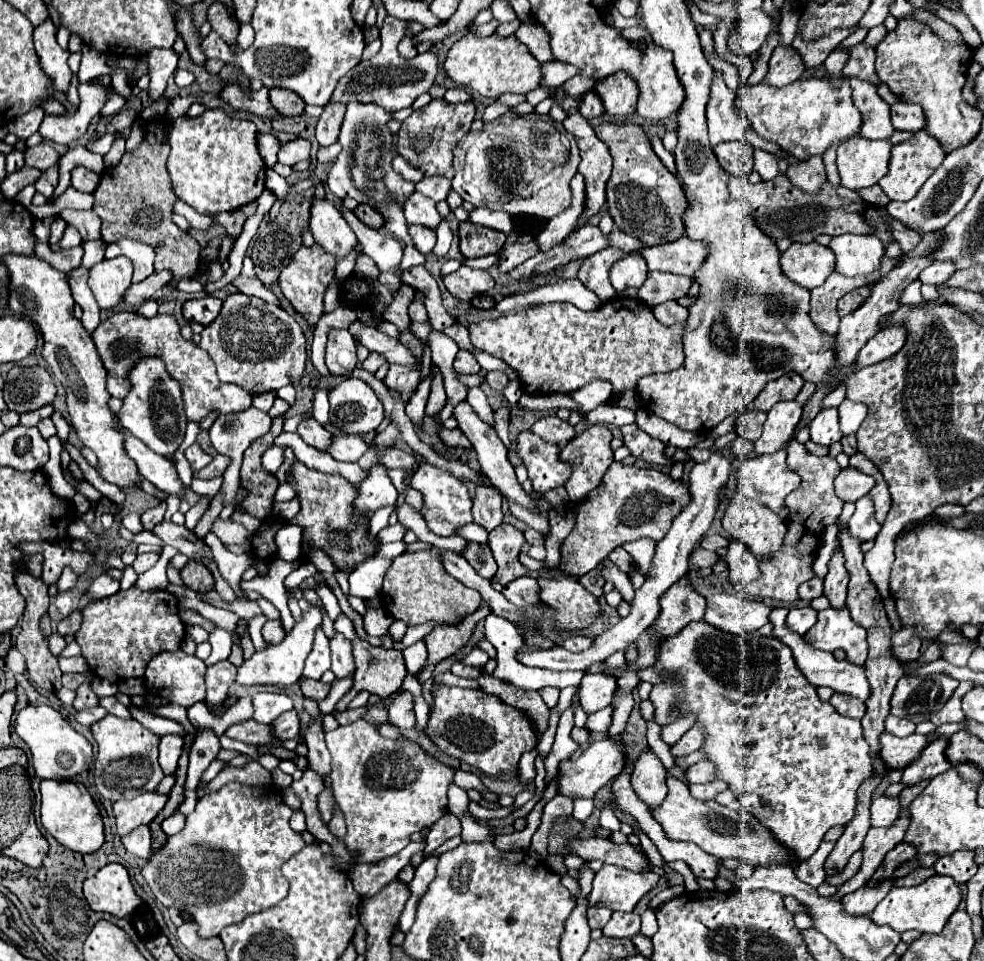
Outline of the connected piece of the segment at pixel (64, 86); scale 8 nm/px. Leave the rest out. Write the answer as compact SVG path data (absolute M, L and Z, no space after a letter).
M46 19L40 27L34 29L34 45L40 59L40 67L46 77L52 81L52 89L60 93L68 93L72 71L68 67L68 51L60 49L56 43L56 27L50 19Z

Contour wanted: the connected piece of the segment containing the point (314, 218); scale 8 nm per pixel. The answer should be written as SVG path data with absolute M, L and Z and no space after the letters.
M312 199L310 231L314 233L316 243L336 257L348 255L348 251L358 245L354 231L348 227L348 223L344 223L340 211L328 199Z

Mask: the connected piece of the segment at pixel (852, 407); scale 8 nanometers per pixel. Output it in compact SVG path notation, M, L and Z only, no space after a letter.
M844 399L844 403L838 407L838 413L840 413L840 429L842 429L842 433L850 435L850 433L856 433L860 423L864 421L866 405Z

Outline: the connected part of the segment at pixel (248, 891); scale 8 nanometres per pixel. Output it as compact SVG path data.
M238 781L226 783L220 791L198 799L196 809L186 815L186 825L178 835L166 839L166 845L156 849L142 867L142 877L164 907L186 911L198 923L200 937L216 937L224 927L240 923L254 911L264 911L288 895L288 879L282 875L282 865L296 855L306 843L300 833L290 829L292 811L276 795L280 789L270 785L244 785Z

